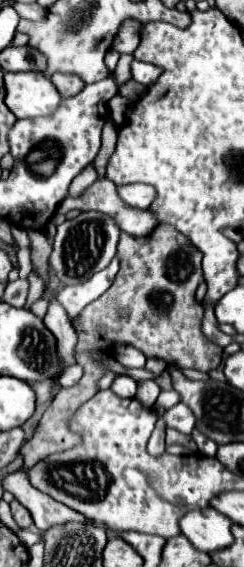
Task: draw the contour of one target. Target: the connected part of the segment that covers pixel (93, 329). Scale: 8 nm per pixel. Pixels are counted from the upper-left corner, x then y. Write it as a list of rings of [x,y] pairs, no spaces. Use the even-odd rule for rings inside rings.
[[[159,224],[147,238],[135,238],[121,232],[117,250],[121,268],[113,286],[103,296],[87,304],[77,320],[73,320],[79,338],[75,346],[75,360],[83,366],[85,374],[77,386],[59,390],[53,398],[53,404],[45,410],[37,432],[23,446],[23,452],[33,452],[31,464],[25,454],[25,466],[33,466],[37,460],[49,456],[51,452],[79,444],[79,438],[65,428],[67,420],[81,404],[97,394],[99,378],[107,374],[105,366],[93,360],[93,352],[109,356],[115,346],[129,344],[139,348],[147,359],[161,358],[167,364],[179,366],[181,370],[195,368],[201,372],[211,372],[221,362],[223,348],[203,336],[203,306],[195,300],[195,290],[203,282],[201,252],[193,248],[193,244],[189,244],[189,240],[185,240],[185,236],[181,236],[175,228],[165,224]]]

